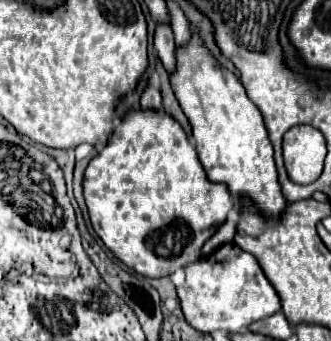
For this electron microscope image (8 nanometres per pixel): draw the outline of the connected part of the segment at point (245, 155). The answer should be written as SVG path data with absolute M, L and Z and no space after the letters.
M196 27L190 31L190 41L176 47L176 67L170 73L170 83L182 111L190 119L198 159L208 179L226 183L238 199L248 195L266 217L280 215L286 207L286 199L280 191L274 151L262 113L246 95L240 77L214 59Z

